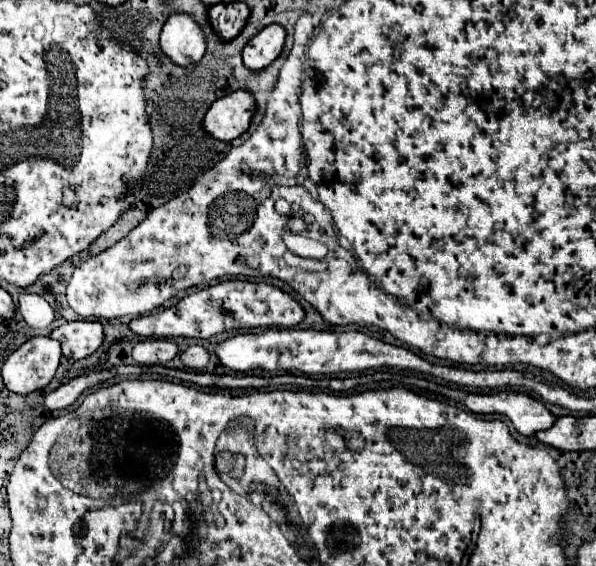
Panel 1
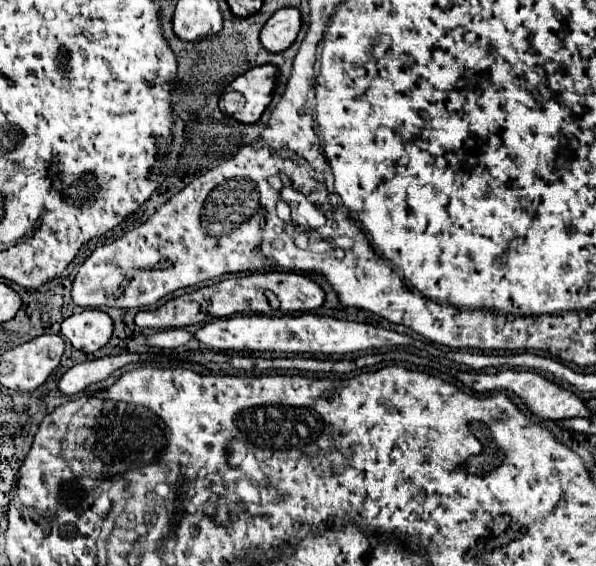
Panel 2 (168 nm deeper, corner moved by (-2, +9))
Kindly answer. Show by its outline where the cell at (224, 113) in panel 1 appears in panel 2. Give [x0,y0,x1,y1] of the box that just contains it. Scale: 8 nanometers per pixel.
[226,65,276,123]

